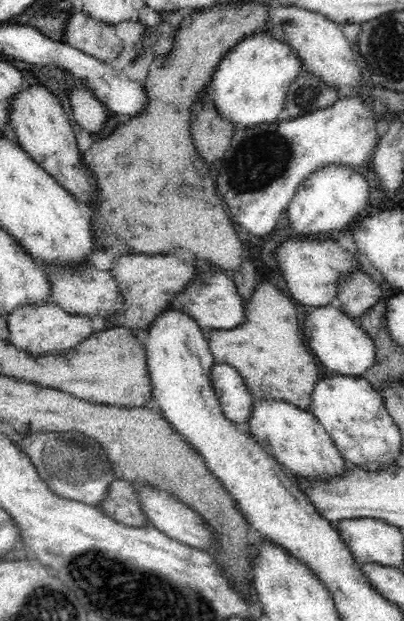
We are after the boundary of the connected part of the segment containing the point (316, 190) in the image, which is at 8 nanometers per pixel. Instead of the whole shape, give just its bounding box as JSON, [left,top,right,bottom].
[288,163,369,238]

